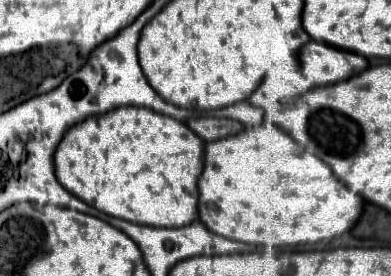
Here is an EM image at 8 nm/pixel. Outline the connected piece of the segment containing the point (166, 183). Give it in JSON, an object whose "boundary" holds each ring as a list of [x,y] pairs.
{"boundary":[[[119,107],[119,111],[85,119],[67,131],[55,151],[55,175],[69,193],[111,217],[151,227],[185,227],[199,219],[197,181],[203,169],[203,155],[205,141],[185,123],[143,107]]]}

